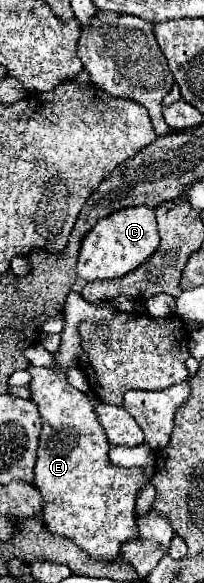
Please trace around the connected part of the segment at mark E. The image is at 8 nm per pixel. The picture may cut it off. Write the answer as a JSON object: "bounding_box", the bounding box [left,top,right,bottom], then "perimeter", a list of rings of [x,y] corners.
{"bounding_box":[29,292,145,562],"perimeter":[[[69,292],[63,308],[65,326],[61,332],[61,346],[53,352],[55,364],[51,368],[29,366],[29,398],[35,402],[43,418],[35,464],[35,488],[43,496],[43,522],[49,532],[77,542],[89,558],[105,562],[117,562],[121,542],[137,536],[135,496],[145,486],[145,476],[141,468],[107,464],[109,444],[93,414],[93,404],[85,394],[65,382],[63,372],[69,370],[69,366],[77,366],[81,358],[81,336],[77,334],[77,326],[85,320],[105,324],[111,322],[115,314],[117,308],[113,306],[99,308],[85,302],[81,294]]]}

